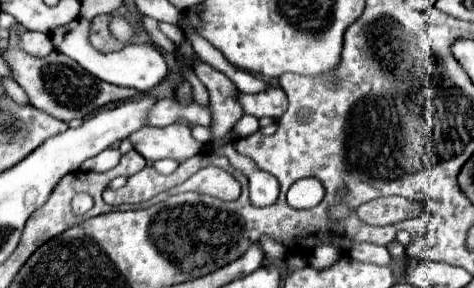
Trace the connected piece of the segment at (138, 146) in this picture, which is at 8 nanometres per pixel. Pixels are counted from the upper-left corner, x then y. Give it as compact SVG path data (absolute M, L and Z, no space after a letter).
M182 122L164 128L144 126L138 132L130 134L128 140L132 142L134 150L146 160L174 158L178 162L184 162L186 158L202 152L202 144L192 138L190 126Z

